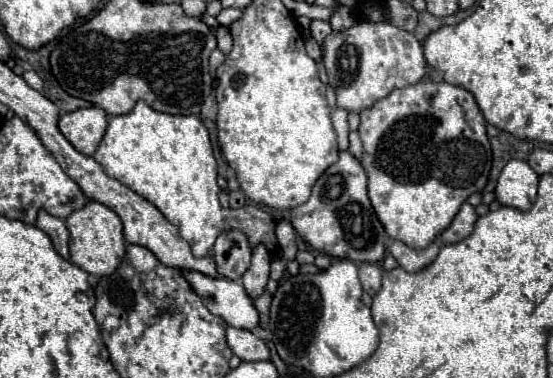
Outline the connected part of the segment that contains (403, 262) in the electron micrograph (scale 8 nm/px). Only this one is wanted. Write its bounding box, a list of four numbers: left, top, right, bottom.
[388,241,440,273]

